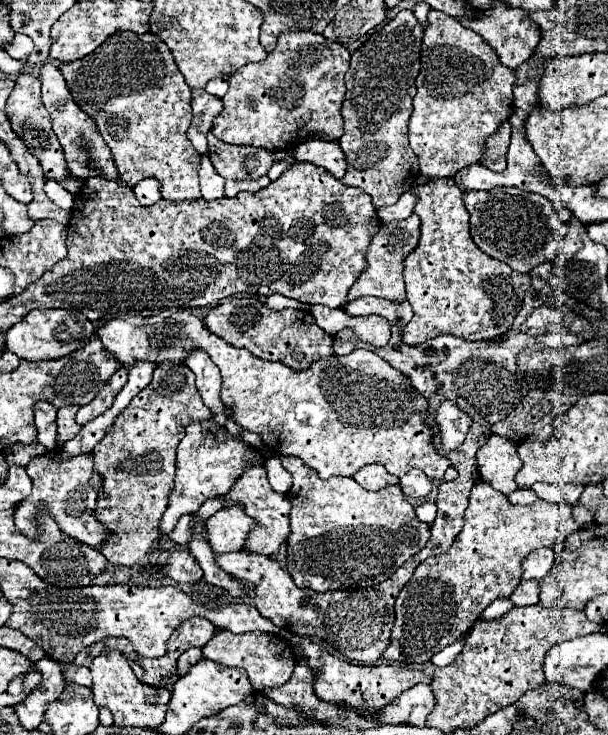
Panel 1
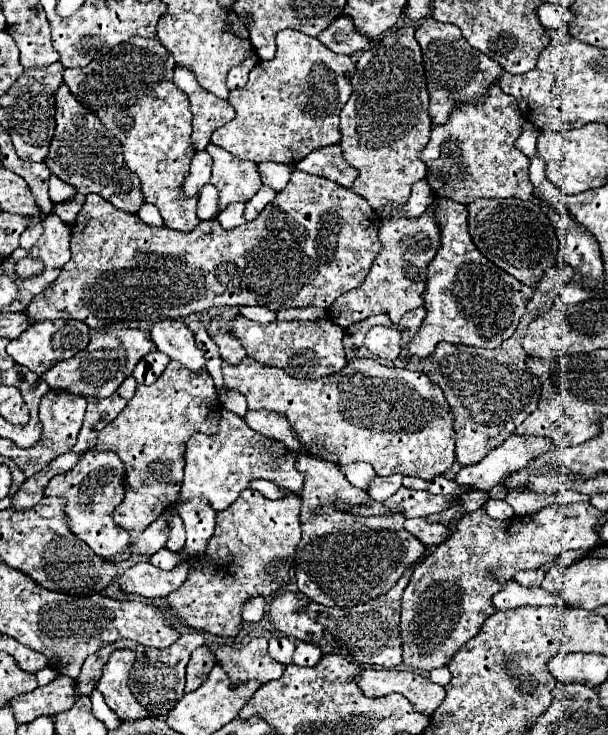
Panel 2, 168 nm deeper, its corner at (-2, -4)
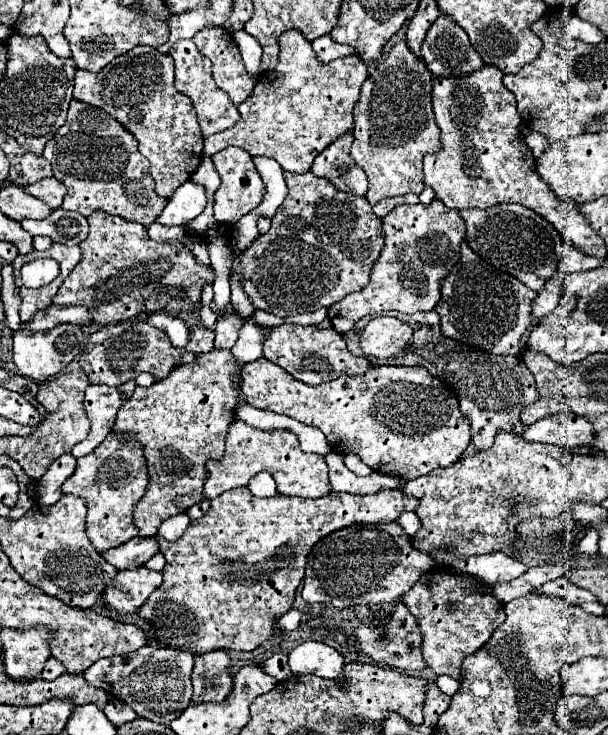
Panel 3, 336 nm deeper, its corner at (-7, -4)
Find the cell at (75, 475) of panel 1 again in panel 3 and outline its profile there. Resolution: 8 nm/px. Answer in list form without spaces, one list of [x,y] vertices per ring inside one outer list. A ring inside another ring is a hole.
[[[108,435],[96,451],[78,459],[78,467],[74,475],[64,481],[62,491],[78,495],[86,501],[86,535],[96,551],[108,551],[138,535],[132,525],[132,507],[144,495],[146,485],[148,471],[142,447],[134,439],[120,441]]]

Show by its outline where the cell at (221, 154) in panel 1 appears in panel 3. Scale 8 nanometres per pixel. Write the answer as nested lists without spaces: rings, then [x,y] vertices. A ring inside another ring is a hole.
[[[228,147],[228,149],[212,155],[212,163],[214,163],[214,167],[216,167],[216,171],[220,173],[220,179],[222,179],[222,185],[214,195],[214,217],[220,223],[232,225],[240,217],[244,217],[246,213],[250,213],[252,209],[256,209],[260,205],[266,189],[264,189],[264,183],[262,183],[256,167],[252,163],[252,157],[242,149]]]

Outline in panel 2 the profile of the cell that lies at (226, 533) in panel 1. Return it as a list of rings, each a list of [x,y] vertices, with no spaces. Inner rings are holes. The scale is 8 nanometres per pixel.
[[[137,563],[119,575],[117,583],[125,593],[135,593],[145,599],[167,597],[171,591],[183,585],[189,569],[189,563],[183,563],[171,571],[163,571],[151,563]]]

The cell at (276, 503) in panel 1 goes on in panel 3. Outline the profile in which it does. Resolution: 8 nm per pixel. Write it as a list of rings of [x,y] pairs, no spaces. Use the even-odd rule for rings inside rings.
[[[248,487],[226,491],[210,501],[208,513],[200,521],[190,523],[188,531],[176,543],[168,543],[156,537],[160,551],[166,557],[166,567],[162,571],[164,583],[138,609],[138,615],[150,621],[156,631],[156,639],[174,649],[188,649],[196,655],[214,649],[254,651],[274,635],[274,619],[292,607],[296,589],[304,577],[306,557],[314,543],[318,543],[324,535],[354,523],[396,521],[402,511],[414,511],[418,505],[420,499],[412,499],[400,489],[380,491],[374,495],[330,491],[320,499],[284,495],[260,499],[252,495]]]

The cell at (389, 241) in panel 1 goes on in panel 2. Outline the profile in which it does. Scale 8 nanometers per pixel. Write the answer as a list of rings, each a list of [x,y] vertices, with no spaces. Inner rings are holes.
[[[427,207],[427,211],[419,217],[383,219],[379,229],[379,241],[383,243],[383,249],[375,257],[367,279],[357,289],[339,297],[327,309],[327,317],[343,329],[379,313],[387,313],[397,325],[403,313],[417,309],[425,303],[423,293],[427,281],[427,265],[433,261],[441,247],[441,227],[435,221],[435,207]]]

